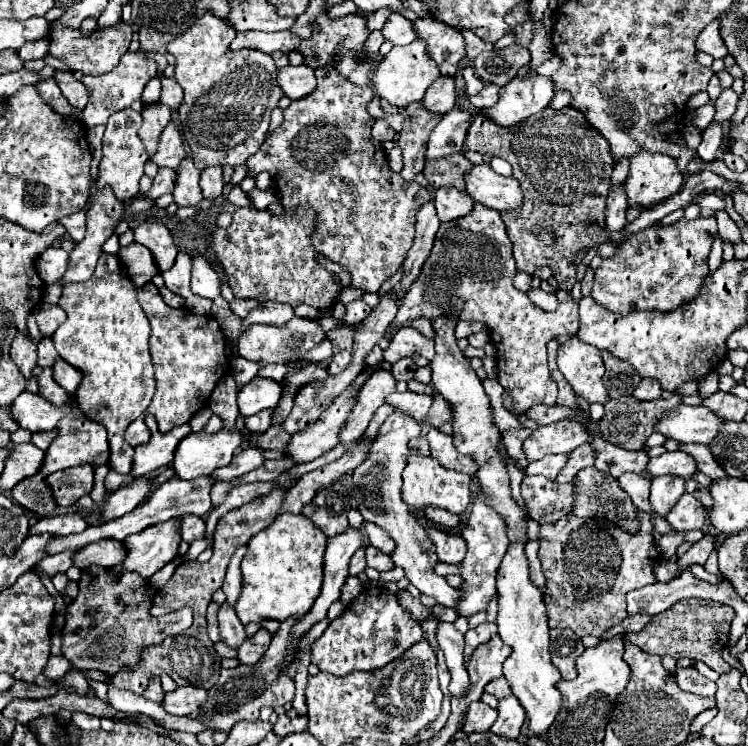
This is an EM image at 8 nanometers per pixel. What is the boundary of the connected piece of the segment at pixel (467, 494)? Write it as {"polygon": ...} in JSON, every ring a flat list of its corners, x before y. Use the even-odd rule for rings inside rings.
{"polygon":[[409,448,407,454,407,466,403,472,403,488,401,488,401,496,405,500,405,504,421,510,423,506,431,504,431,506,439,506,445,508,453,514,461,514,471,500,471,476,469,474,461,474,461,472,453,472,447,468,441,468,441,464,437,464,437,460,433,460,431,456,423,456,417,448]]}

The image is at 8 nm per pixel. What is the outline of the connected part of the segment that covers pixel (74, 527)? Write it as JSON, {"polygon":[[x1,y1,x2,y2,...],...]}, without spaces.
{"polygon":[[59,514,55,518,41,518,35,526,31,526,29,534,59,534,59,536,67,536,67,534,75,534,75,532,83,532,89,524,79,516,79,514]]}

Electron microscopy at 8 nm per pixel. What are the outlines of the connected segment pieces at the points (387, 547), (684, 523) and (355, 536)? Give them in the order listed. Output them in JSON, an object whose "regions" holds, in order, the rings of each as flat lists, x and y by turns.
{"regions":[[[365,524,365,534,369,538,369,544,385,554,391,554,393,548,397,548,397,542,391,540,389,532,385,532,383,528,377,528,377,524]],[[683,494,681,500,673,506,673,510,665,518,677,532,687,532,695,528,703,528,707,520,707,510,705,506,689,494]],[[349,526,343,534,337,534,333,536,333,540,329,540,325,552,325,578,323,578,321,594,315,600,313,608,309,610,309,616,301,618,299,624,293,628,293,638,301,638,315,622,327,616,329,606,341,594,341,586,349,576,349,560,353,552,357,552,357,548,363,544,363,538,365,536,361,530]]]}

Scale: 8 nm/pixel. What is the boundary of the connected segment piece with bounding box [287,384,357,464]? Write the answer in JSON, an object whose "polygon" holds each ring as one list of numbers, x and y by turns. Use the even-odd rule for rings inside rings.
{"polygon":[[351,384,341,396,333,400,327,412,321,414,321,420,293,434,287,452,293,456,297,464,311,462,339,444,341,424,345,424,345,416,349,416,349,408,353,408,353,400,357,400,357,392]]}

